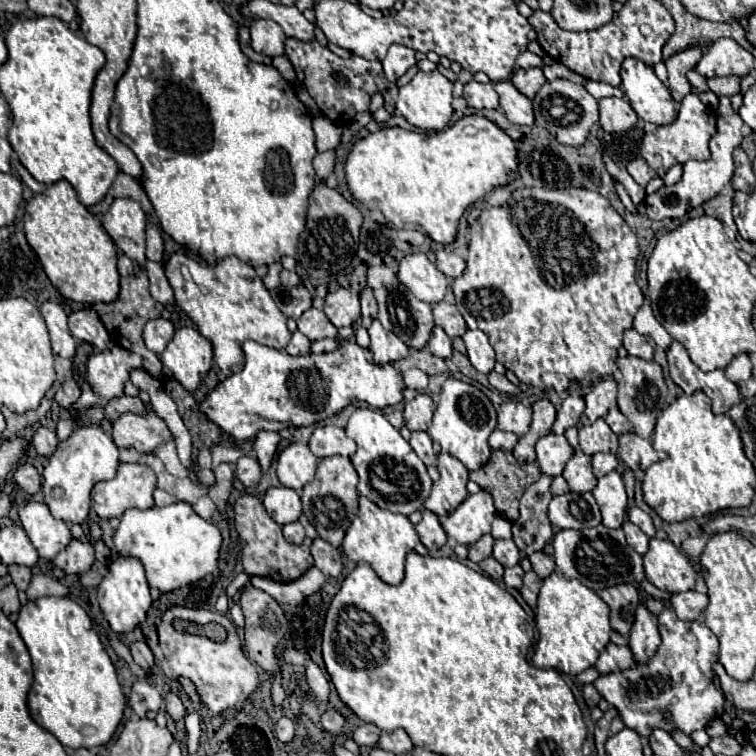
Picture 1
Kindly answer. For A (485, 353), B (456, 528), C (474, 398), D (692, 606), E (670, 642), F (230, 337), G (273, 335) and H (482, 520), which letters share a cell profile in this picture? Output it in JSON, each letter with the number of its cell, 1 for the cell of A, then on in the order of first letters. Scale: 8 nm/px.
{"A":1,"B":2,"C":3,"D":4,"E":5,"F":6,"G":6,"H":2}

